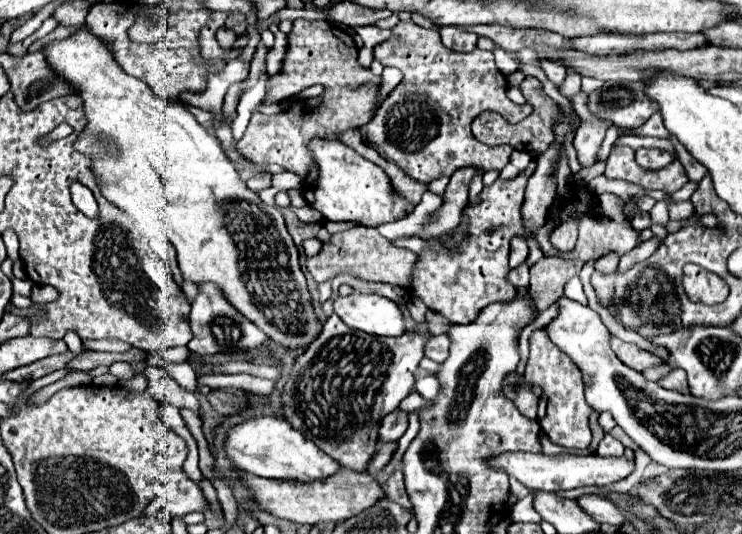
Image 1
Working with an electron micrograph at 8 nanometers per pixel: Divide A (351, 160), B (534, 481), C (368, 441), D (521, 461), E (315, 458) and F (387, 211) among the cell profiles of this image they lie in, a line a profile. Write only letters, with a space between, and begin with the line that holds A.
A F
B D
C
E

